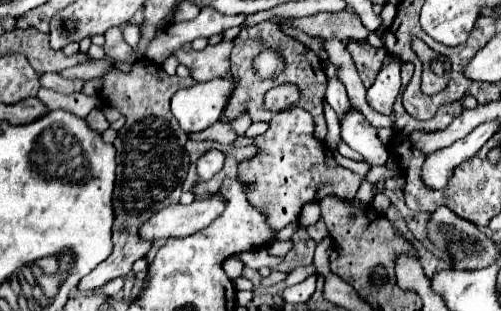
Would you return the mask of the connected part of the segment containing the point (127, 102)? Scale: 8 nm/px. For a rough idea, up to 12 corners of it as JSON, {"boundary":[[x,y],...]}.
{"boundary":[[147,59],[103,77],[117,133],[113,253],[83,281],[125,277],[137,229],[179,203],[187,133],[169,101],[191,77]]}

